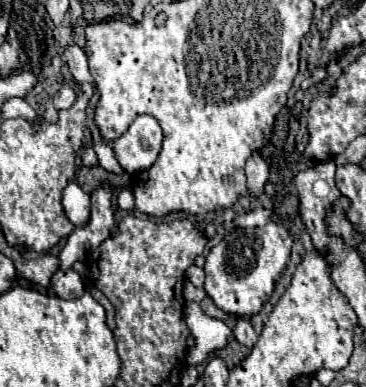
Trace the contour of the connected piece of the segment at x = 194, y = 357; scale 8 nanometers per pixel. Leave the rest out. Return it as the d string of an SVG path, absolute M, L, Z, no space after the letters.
M196 302L186 304L186 314L188 316L184 316L184 320L186 320L186 324L196 340L194 348L188 350L186 362L192 366L198 366L214 350L222 350L228 344L228 340L232 338L232 330L228 328L226 322L214 320L212 316L206 316Z

